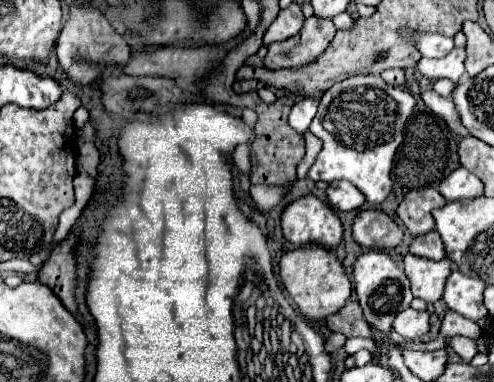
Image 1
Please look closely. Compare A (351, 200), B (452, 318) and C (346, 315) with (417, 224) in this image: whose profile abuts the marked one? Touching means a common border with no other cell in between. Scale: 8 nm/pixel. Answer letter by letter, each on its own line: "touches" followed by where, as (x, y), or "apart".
A: apart
B: apart
C: apart

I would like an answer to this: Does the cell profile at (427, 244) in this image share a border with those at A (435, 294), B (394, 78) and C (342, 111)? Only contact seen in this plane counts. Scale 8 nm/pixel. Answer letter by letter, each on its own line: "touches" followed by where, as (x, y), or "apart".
A: touches (426, 257)
B: apart
C: apart

